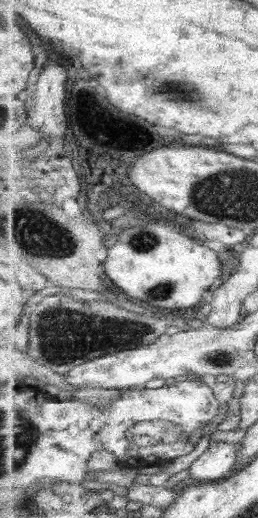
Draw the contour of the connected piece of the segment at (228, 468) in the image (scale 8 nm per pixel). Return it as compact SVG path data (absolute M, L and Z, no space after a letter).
M217 441L209 444L209 448L188 468L186 481L196 484L211 483L225 479L234 470L242 441L231 444Z

